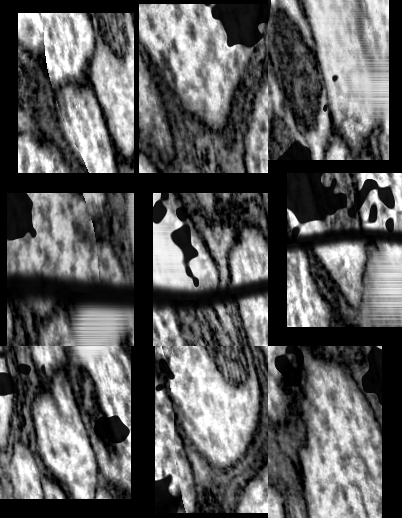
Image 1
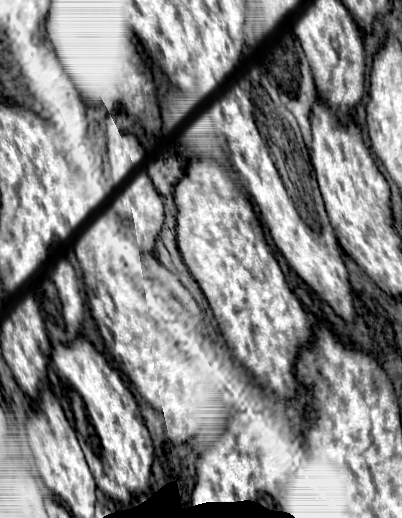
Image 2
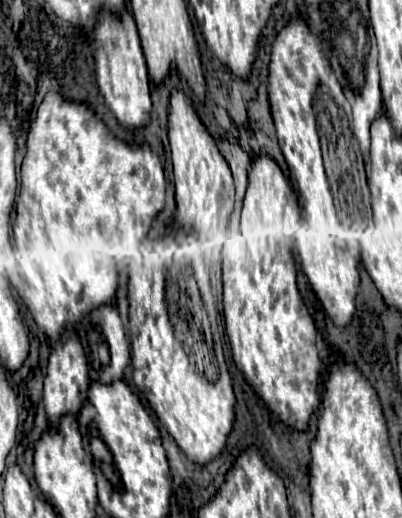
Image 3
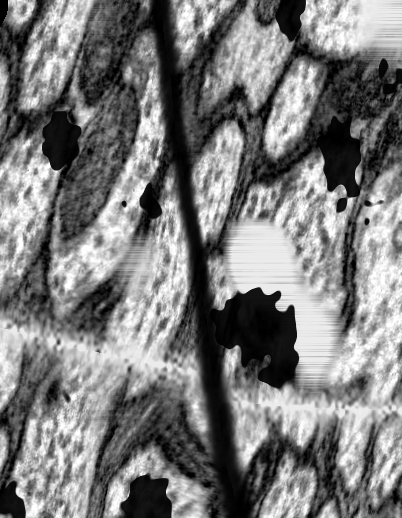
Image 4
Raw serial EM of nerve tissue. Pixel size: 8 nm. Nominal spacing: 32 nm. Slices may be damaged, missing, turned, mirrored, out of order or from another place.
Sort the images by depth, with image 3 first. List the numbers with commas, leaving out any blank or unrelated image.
3, 1, 2, 4

